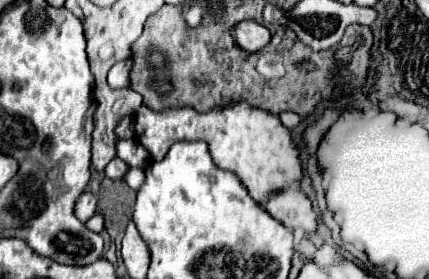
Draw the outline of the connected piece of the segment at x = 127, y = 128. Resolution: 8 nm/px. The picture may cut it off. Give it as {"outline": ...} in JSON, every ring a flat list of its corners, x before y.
{"outline":[[125,116,119,122,119,126,115,129,116,136,119,139,133,138,135,132,133,132,133,118]]}

